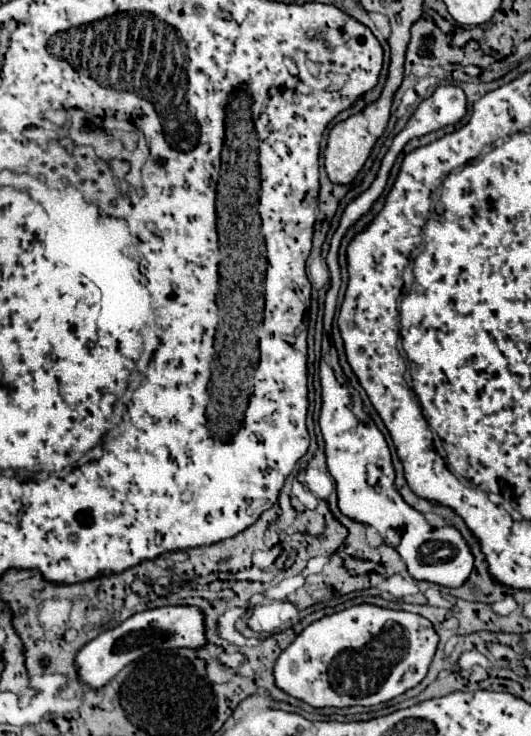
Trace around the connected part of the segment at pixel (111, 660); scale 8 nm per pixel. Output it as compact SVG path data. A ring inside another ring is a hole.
M163 606L145 612L137 612L119 626L105 630L95 640L87 642L75 656L77 678L91 690L103 688L123 666L133 662L135 658L147 654L157 648L199 648L205 644L203 632L203 614L193 606ZM159 642L159 644L157 644Z

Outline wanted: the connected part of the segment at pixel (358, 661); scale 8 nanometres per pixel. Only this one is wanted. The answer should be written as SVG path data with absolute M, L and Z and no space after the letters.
M369 604L307 626L275 662L275 684L313 708L375 706L415 688L427 674L439 636L423 616Z

